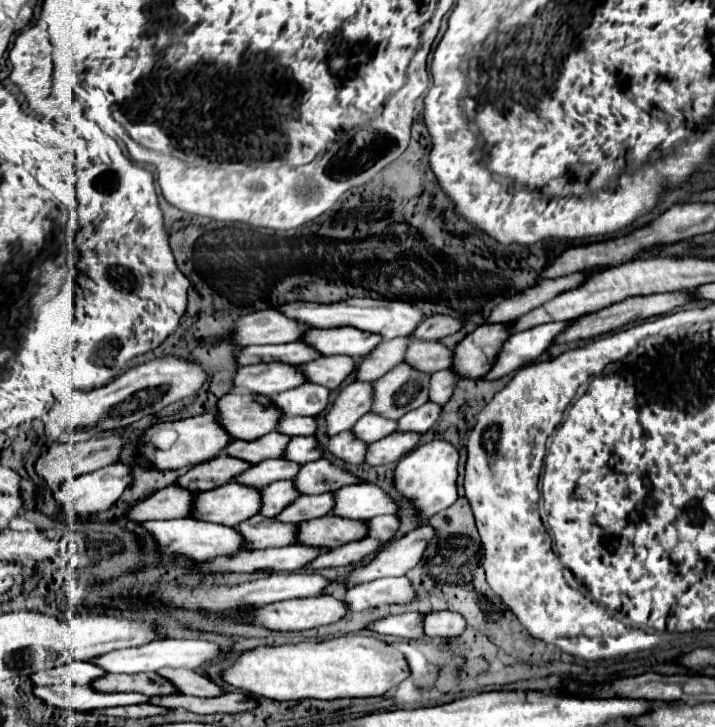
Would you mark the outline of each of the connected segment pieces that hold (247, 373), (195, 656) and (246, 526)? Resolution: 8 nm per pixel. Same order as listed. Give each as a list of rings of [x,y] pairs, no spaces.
[[[256,363],[240,367],[234,377],[234,387],[274,397],[274,393],[282,393],[286,389],[294,389],[298,385],[304,385],[308,379],[304,373],[290,365],[290,363]]]
[[[160,639],[142,647],[118,649],[114,653],[106,653],[102,657],[92,659],[92,663],[106,669],[106,673],[148,673],[164,667],[184,667],[196,671],[196,667],[204,667],[218,659],[222,659],[222,649],[218,643],[204,639]]]
[[[262,515],[250,517],[236,527],[250,549],[268,549],[268,547],[286,547],[298,543],[298,525],[282,523],[278,519],[266,519]]]

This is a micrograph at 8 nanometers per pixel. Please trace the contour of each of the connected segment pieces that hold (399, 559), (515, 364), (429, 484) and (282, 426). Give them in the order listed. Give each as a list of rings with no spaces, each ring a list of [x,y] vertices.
[[[422,525],[410,531],[408,535],[390,541],[386,547],[378,551],[376,559],[370,565],[352,573],[350,581],[346,583],[346,589],[372,579],[380,579],[380,577],[406,575],[424,559],[424,551],[432,539],[434,539],[434,527]]]
[[[572,321],[544,323],[544,325],[536,325],[532,329],[526,329],[526,331],[520,331],[516,335],[512,335],[506,341],[506,345],[502,347],[494,367],[484,377],[486,379],[498,379],[498,377],[504,377],[504,375],[508,375],[508,373],[532,363],[570,325],[572,325]]]
[[[434,439],[426,445],[420,445],[412,449],[412,453],[404,455],[402,461],[398,463],[394,471],[396,489],[404,493],[404,497],[408,497],[422,511],[424,519],[428,519],[440,509],[448,509],[458,499],[458,487],[456,487],[458,461],[460,461],[460,453],[450,441]]]
[[[282,417],[278,423],[278,431],[290,437],[296,435],[314,435],[318,429],[316,417]]]

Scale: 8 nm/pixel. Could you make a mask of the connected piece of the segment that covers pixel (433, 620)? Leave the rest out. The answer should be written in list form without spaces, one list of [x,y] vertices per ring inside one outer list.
[[[438,611],[438,613],[426,615],[424,629],[434,629],[434,631],[426,631],[428,637],[450,639],[450,637],[458,637],[464,633],[466,621],[462,615],[458,615],[454,611]]]

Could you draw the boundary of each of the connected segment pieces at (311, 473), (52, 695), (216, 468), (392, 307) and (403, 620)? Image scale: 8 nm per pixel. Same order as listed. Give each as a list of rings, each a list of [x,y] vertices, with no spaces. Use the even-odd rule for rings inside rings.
[[[318,459],[302,465],[300,473],[294,477],[294,483],[296,483],[296,489],[304,495],[320,495],[326,491],[342,489],[342,485],[364,483],[364,479],[344,471],[340,465],[328,459]]]
[[[74,685],[36,687],[34,695],[58,709],[74,709],[74,711],[96,711],[106,707],[150,703],[150,697],[140,693],[102,693],[92,687],[74,687]]]
[[[218,455],[210,461],[190,467],[176,483],[186,485],[186,489],[192,489],[192,491],[210,491],[210,489],[216,489],[216,487],[232,481],[234,477],[238,477],[240,473],[244,473],[250,467],[252,465],[248,461],[242,461],[238,457]]]
[[[346,299],[338,303],[304,303],[304,301],[294,301],[278,307],[286,317],[298,319],[304,325],[310,327],[320,327],[320,329],[330,329],[330,327],[340,327],[340,325],[352,325],[356,329],[366,329],[370,333],[378,333],[384,339],[400,337],[400,335],[412,335],[416,327],[426,319],[422,309],[412,303],[412,301],[398,301],[398,299]],[[398,325],[402,327],[398,333]]]
[[[402,613],[402,615],[380,619],[380,621],[372,623],[368,629],[376,631],[380,635],[390,635],[390,637],[420,639],[420,637],[424,637],[422,619],[424,619],[424,615],[420,615],[420,613]]]

